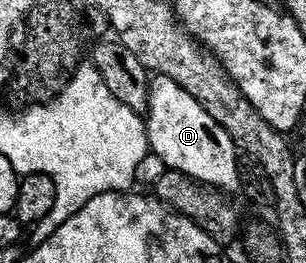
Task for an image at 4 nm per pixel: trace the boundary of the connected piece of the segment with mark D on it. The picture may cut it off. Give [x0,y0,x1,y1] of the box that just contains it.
[144,74,240,192]

